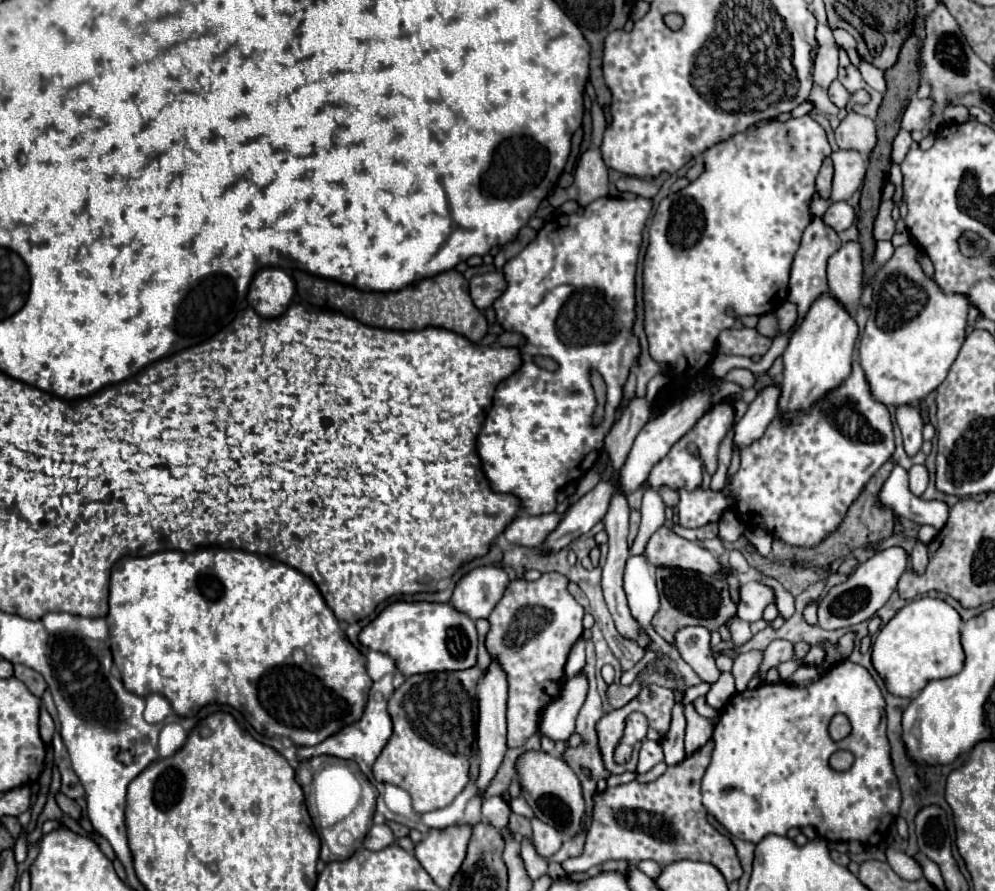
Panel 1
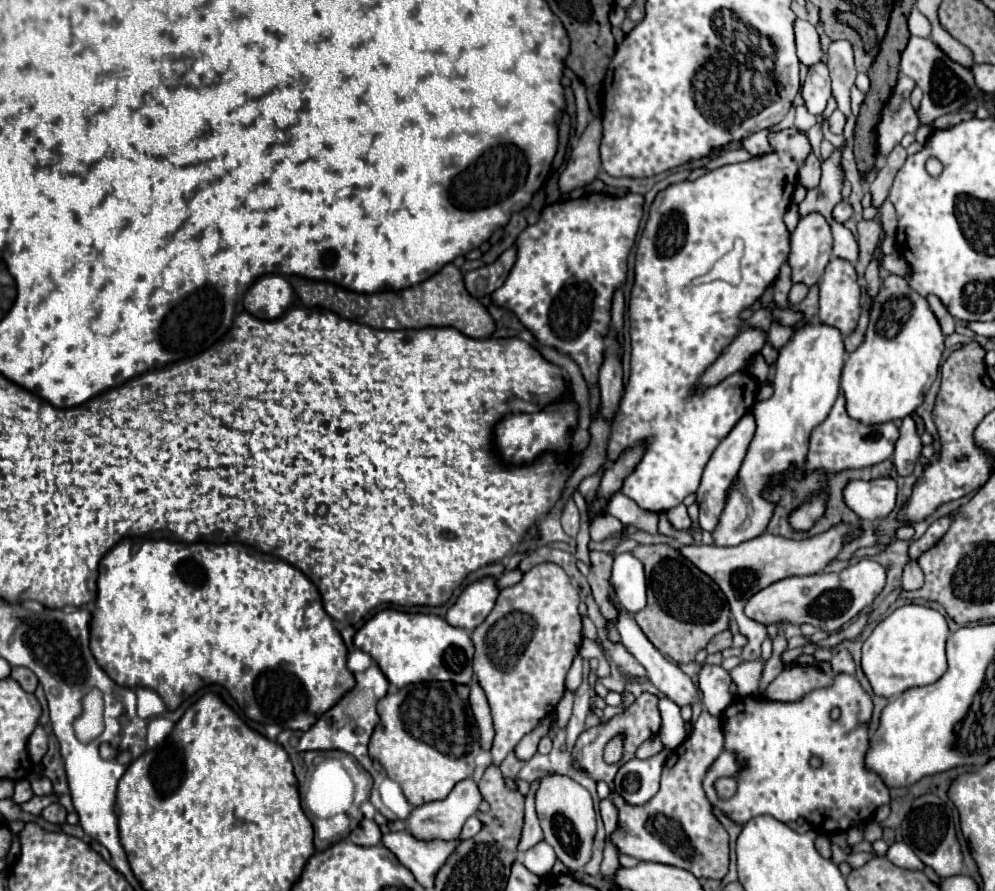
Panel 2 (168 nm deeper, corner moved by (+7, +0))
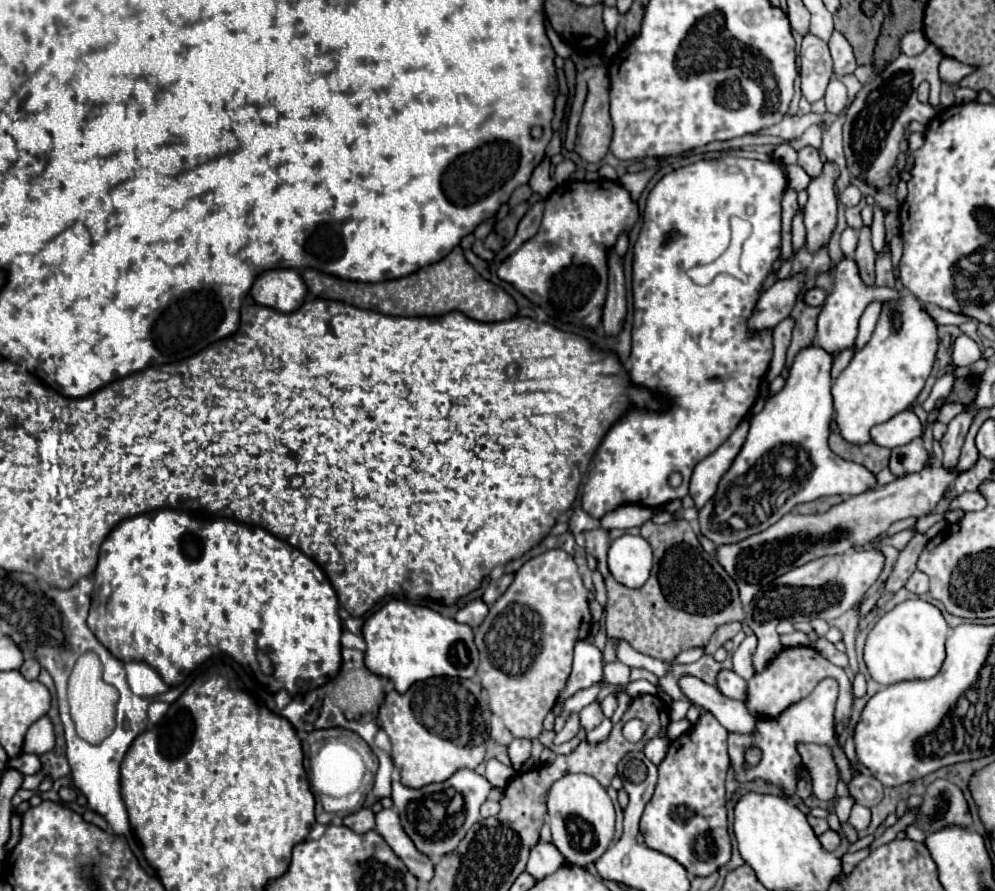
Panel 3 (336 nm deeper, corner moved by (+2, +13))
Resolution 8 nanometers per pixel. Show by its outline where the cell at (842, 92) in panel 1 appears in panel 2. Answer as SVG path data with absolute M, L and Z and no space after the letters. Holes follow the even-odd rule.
M814 63L812 67L808 67L808 75L806 81L802 83L802 99L804 99L804 107L808 109L808 113L812 115L822 115L822 111L826 109L826 103L830 99L830 75L828 75L828 67L826 63Z

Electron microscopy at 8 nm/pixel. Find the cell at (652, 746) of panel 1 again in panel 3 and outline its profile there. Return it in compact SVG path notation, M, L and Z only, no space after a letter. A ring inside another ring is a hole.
M651 738L647 744L645 744L645 756L653 762L653 764L659 764L663 758L665 758L665 752L667 752L667 746L669 746L669 740L667 738Z

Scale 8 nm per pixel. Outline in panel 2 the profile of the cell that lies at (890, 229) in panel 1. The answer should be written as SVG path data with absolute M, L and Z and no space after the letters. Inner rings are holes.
M876 219L860 221L858 223L858 247L860 247L860 255L858 255L858 265L854 265L854 267L856 267L860 283L864 279L864 271L868 267L868 261L872 259L872 255L876 251L876 245L880 241L880 233L882 233L882 227L880 227L880 221L876 221Z

